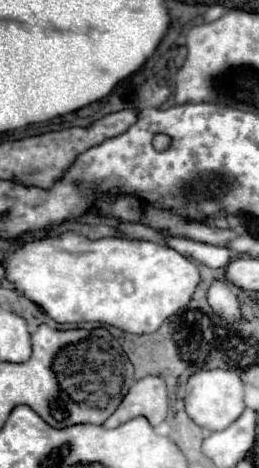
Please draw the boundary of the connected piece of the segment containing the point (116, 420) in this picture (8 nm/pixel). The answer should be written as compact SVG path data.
M146 376L138 380L118 406L118 410L104 422L106 428L118 428L120 424L144 416L152 426L158 426L168 414L166 384L162 378Z

